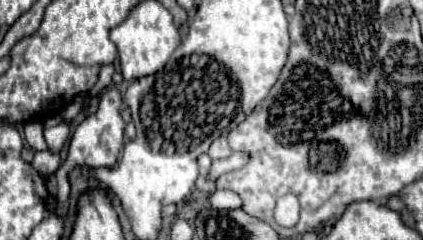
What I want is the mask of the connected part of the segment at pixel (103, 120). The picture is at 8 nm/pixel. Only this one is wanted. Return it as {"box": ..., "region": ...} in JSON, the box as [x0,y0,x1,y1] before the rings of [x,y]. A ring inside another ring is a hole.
{"box":[52,87,123,217],"region":[[[111,87],[103,93],[101,97],[101,103],[99,103],[99,109],[89,115],[85,121],[83,121],[73,137],[71,137],[71,145],[69,145],[69,155],[67,159],[63,161],[63,165],[57,169],[55,177],[58,183],[57,199],[62,204],[56,204],[52,210],[55,215],[63,217],[66,213],[67,202],[69,193],[71,193],[71,185],[69,185],[69,173],[75,169],[75,167],[113,167],[117,157],[119,157],[119,151],[123,147],[123,119],[121,119],[121,113],[119,113],[119,107],[121,107],[121,93],[117,87]]]}

